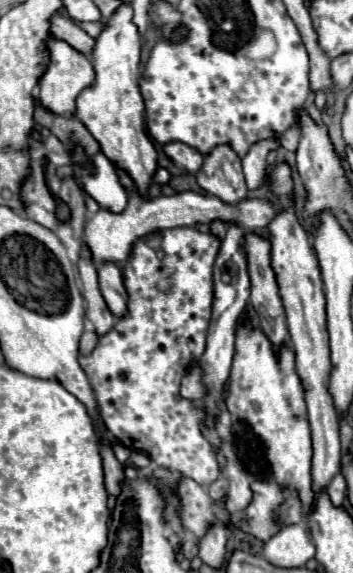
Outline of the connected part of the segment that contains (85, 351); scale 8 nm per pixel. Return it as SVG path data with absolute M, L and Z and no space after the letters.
M85 329L85 333L81 335L81 341L79 341L79 353L81 355L89 355L97 345L97 335L93 333L93 329Z

